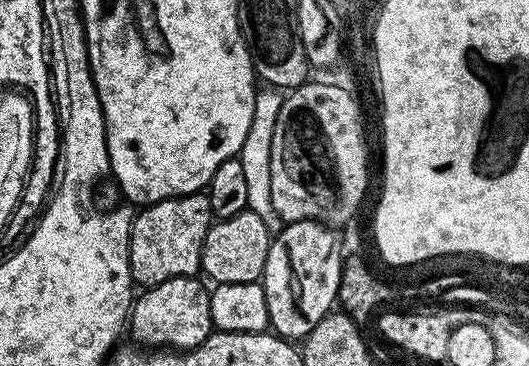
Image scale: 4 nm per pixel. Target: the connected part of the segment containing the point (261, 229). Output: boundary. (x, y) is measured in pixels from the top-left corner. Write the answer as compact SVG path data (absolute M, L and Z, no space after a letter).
M250 208L242 210L238 215L219 218L208 229L202 247L200 268L203 276L216 285L259 282L264 275L266 255L272 246L272 238L273 234L268 232L266 223L262 223L262 219L254 215Z

